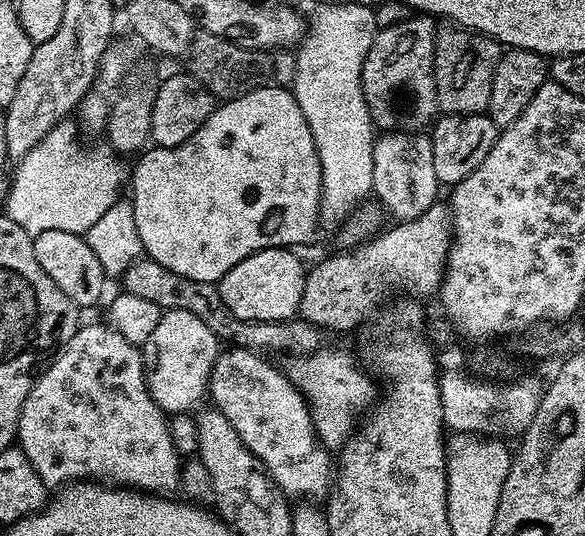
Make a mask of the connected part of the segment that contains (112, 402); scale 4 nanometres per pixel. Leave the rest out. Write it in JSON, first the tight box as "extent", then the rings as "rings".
{"extent":[17,322,181,494],"rings":[[[103,322],[103,324],[84,323],[73,334],[73,338],[69,338],[69,342],[55,353],[54,360],[37,377],[35,384],[29,390],[29,398],[25,398],[25,406],[21,410],[17,444],[22,448],[25,458],[29,458],[29,462],[33,462],[33,470],[37,470],[41,482],[51,490],[59,490],[76,482],[106,482],[111,486],[122,486],[144,494],[171,494],[174,493],[171,491],[176,491],[180,487],[181,457],[173,446],[168,413],[163,412],[161,406],[157,406],[157,402],[153,400],[147,389],[140,345],[129,342],[129,338],[125,338],[107,322]]]}

